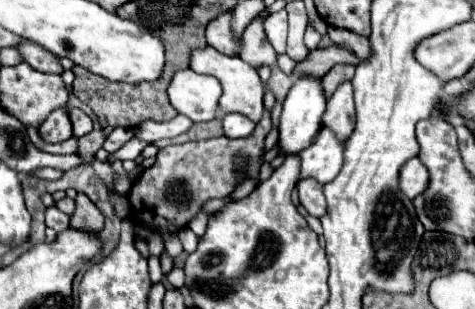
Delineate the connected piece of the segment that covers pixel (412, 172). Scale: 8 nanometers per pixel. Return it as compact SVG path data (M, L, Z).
M412 158L410 162L406 162L406 168L402 168L402 174L400 174L400 190L408 196L408 198L416 198L422 194L422 190L428 188L428 170L426 166L418 160L418 158Z

